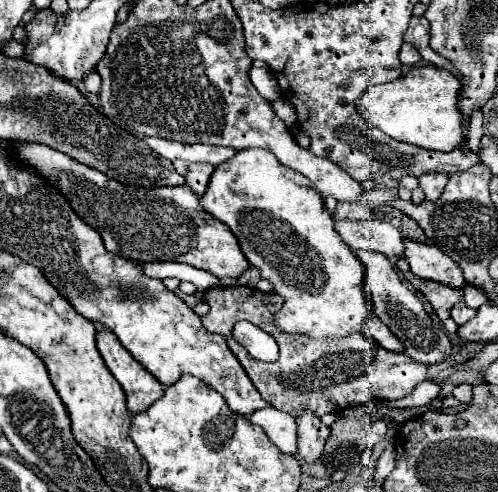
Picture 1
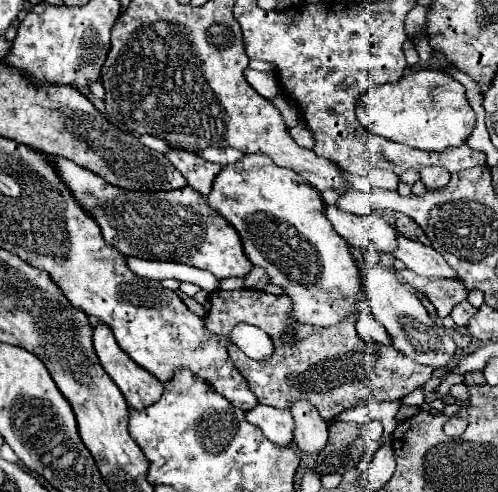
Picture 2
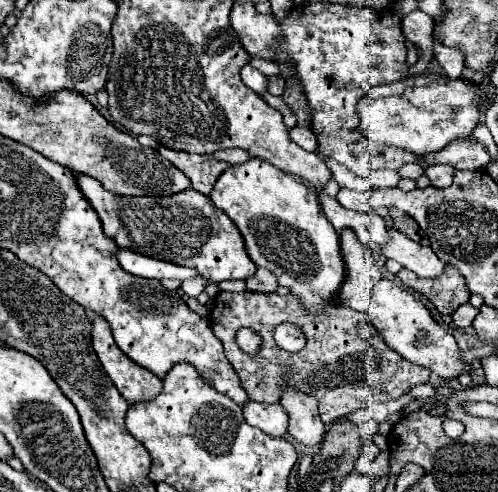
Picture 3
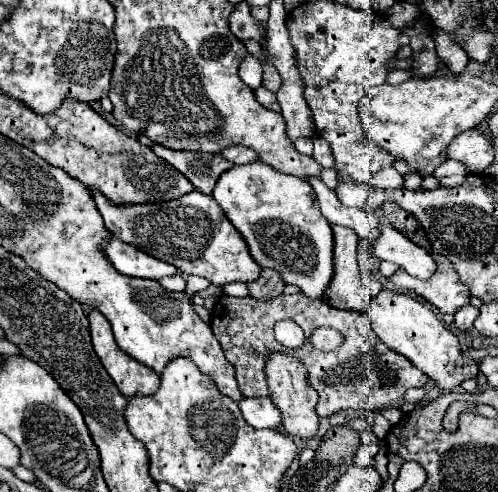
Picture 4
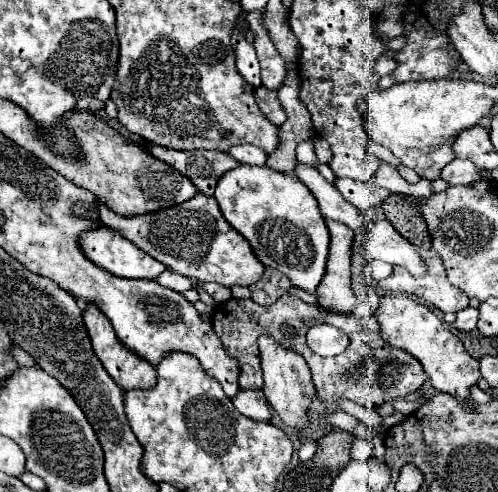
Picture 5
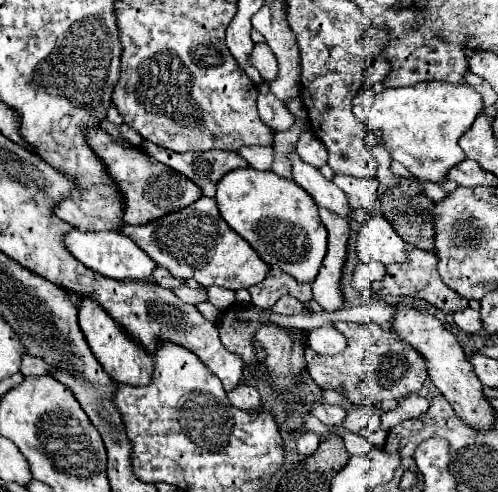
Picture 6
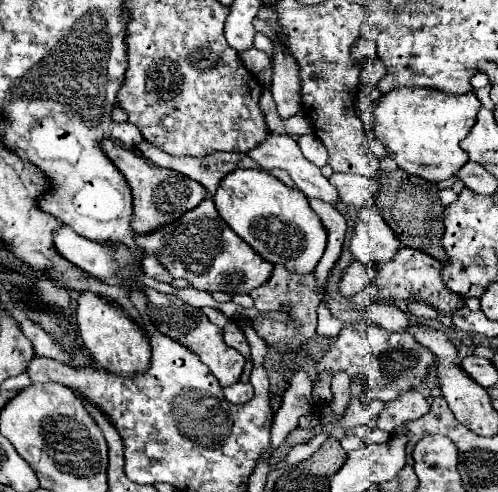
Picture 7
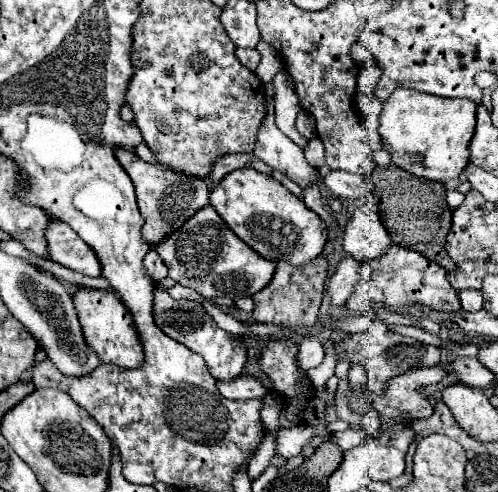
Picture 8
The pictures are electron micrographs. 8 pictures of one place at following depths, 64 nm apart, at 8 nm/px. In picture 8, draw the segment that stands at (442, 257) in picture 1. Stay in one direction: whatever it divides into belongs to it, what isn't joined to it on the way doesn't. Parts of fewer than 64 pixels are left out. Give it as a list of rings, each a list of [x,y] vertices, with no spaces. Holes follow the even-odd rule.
[[[364,204],[356,208],[354,216],[346,224],[342,244],[344,250],[360,264],[386,254],[386,250],[392,246],[392,240],[382,226],[374,204]]]

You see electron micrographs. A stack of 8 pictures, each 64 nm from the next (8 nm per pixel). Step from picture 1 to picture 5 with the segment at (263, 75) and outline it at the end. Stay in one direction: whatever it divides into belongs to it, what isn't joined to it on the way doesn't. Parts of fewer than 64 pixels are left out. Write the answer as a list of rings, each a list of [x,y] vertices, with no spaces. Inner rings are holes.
[[[240,30],[232,32],[232,46],[236,52],[236,66],[238,66],[240,76],[244,80],[248,80],[248,84],[258,88],[262,82],[260,82],[260,64],[258,64],[254,46],[246,42],[246,38]]]

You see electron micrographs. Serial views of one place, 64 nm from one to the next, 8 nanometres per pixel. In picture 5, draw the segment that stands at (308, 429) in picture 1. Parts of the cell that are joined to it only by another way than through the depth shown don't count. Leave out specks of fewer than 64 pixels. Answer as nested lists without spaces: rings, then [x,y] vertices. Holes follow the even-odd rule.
[[[260,336],[258,340],[260,346],[260,358],[262,358],[262,372],[264,372],[264,388],[262,392],[266,394],[270,406],[276,410],[280,420],[294,428],[294,430],[304,430],[310,426],[308,410],[312,400],[316,398],[316,388],[310,378],[310,368],[304,364],[304,358],[298,356],[296,352],[290,352],[282,348],[276,340],[268,336]]]

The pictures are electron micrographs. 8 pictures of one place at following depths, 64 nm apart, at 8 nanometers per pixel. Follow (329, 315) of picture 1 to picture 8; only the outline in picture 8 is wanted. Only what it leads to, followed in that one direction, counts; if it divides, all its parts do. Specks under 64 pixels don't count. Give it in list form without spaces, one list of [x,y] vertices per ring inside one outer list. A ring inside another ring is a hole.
[[[240,168],[224,176],[224,180],[210,192],[210,204],[240,240],[274,262],[286,260],[292,266],[304,266],[322,254],[328,240],[328,230],[322,228],[318,214],[308,210],[298,196],[272,176],[252,168]]]

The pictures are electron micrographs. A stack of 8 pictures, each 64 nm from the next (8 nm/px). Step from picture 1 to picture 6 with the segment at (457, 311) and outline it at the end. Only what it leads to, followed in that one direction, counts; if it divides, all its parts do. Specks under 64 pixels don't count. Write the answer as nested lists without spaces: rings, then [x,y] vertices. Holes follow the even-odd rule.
[[[466,308],[466,310],[460,310],[454,314],[454,322],[456,326],[462,330],[462,332],[468,332],[468,334],[476,334],[482,330],[482,324],[480,324],[480,312],[478,310],[472,310],[472,308]]]

